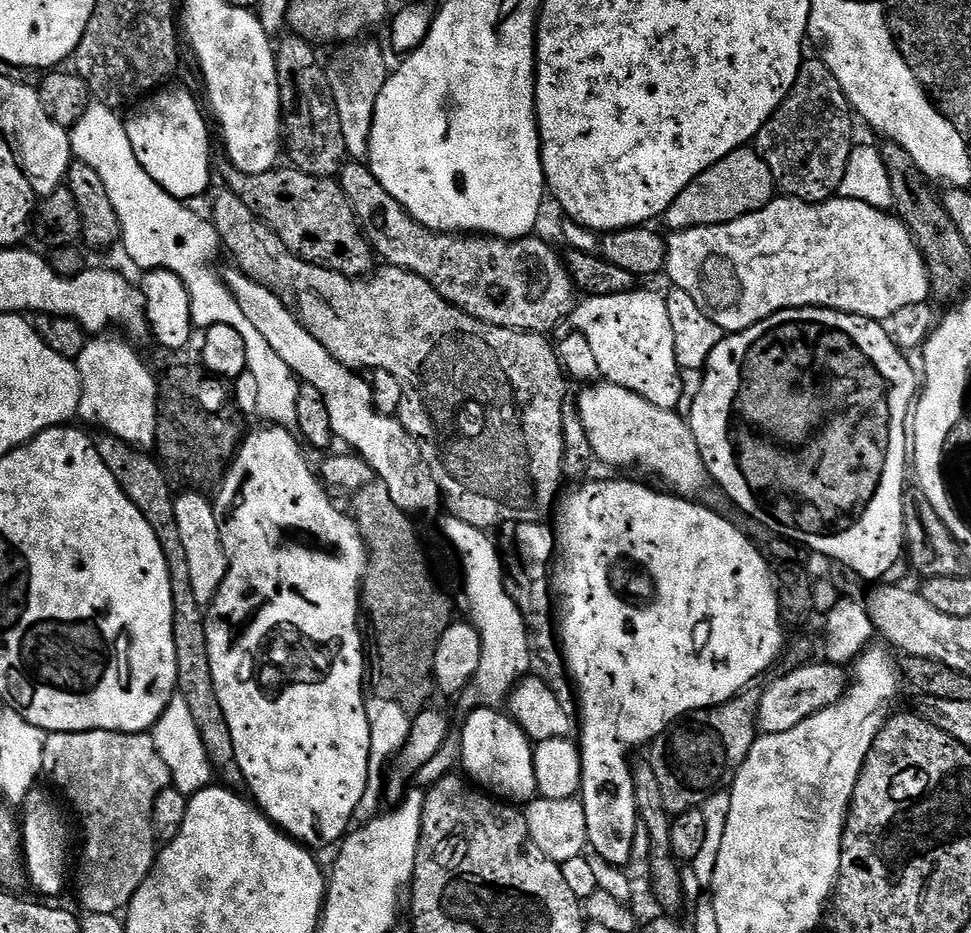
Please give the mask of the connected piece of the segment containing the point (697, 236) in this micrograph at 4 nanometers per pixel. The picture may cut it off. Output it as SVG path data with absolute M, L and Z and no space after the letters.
M777 198L771 200L761 212L746 214L734 222L718 226L698 226L690 230L673 232L666 240L666 276L669 276L671 287L681 288L694 298L694 302L708 313L725 334L741 332L775 312L785 312L791 308L832 308L836 312L849 312L855 316L864 316L867 320L886 322L890 314L902 310L902 306L914 306L925 303L932 296L932 278L928 270L928 261L914 242L910 230L901 222L900 217L888 210L866 206L864 202L854 202L843 198L825 200L823 204L807 204L805 200Z

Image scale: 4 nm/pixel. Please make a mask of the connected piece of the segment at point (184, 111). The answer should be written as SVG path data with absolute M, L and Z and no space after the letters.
M161 87L141 99L131 109L133 112L126 116L124 125L142 170L146 170L146 174L150 174L150 178L154 178L154 182L158 182L158 186L162 186L176 200L192 202L188 200L202 195L212 176L214 180L212 140L208 137L210 120L202 104L200 109L199 102L186 89L172 87Z

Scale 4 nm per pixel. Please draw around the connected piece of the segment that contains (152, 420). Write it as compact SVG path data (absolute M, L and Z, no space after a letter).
M100 334L85 343L76 361L80 375L79 419L97 424L101 433L122 438L130 446L141 450L156 447L156 419L160 401L160 385L152 377L144 360L127 344L113 334Z

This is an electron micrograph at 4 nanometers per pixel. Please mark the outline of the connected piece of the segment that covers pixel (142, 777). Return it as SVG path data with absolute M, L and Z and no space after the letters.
M94 730L93 732L54 732L47 737L44 744L44 768L52 775L52 784L72 803L72 808L78 815L84 816L84 857L80 860L80 904L85 913L116 914L127 909L132 901L132 895L142 886L142 882L152 873L152 865L156 863L158 855L158 841L154 834L152 815L154 814L154 798L162 794L172 784L172 775L162 762L162 754L158 754L158 746L154 746L148 732L107 732Z

